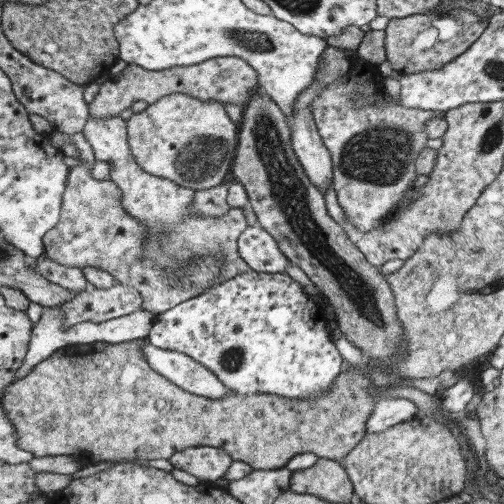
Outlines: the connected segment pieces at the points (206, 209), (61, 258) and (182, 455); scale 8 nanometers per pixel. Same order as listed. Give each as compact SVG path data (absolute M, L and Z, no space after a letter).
M220 183L217 186L205 190L196 190L193 193L190 208L201 217L221 217L230 210L226 203L228 183Z
M62 133L56 135L53 139L55 145L61 145L66 140L70 140L70 143L74 144L79 151L78 158L80 158L80 163L68 169L62 201L60 202L58 222L42 238L42 255L45 258L63 266L71 266L78 269L84 268L84 266L90 266L91 268L108 272L115 278L119 285L129 285L137 289L142 296L141 309L152 312L154 316L173 308L173 306L184 300L189 300L189 298L201 294L210 284L216 282L218 274L221 274L222 271L222 262L224 262L221 257L212 257L211 255L199 257L196 261L188 265L177 267L174 273L170 275L162 273L156 267L156 264L153 263L153 260L147 258L142 259L142 252L144 252L142 244L146 240L146 228L137 222L135 218L127 216L127 212L122 207L121 191L114 182L111 182L108 178L101 180L92 177L90 170L96 160L94 159L91 145L81 133L73 133L72 135Z
M209 446L185 448L166 460L172 468L188 472L200 482L214 483L222 478L227 467L232 464L225 451Z

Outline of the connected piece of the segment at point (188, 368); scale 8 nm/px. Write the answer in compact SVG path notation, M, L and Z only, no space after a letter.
M148 341L142 344L142 353L154 371L185 392L211 400L220 399L227 392L213 372L186 354L157 348Z

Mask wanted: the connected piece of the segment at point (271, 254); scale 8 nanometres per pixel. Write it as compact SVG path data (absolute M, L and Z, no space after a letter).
M258 224L246 226L236 240L236 249L245 264L261 273L284 273L288 260L278 249L277 242Z

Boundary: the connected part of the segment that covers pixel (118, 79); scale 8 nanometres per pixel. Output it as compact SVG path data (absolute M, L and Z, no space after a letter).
M215 57L199 64L172 66L159 71L144 70L137 65L126 64L120 73L117 72L114 76L105 75L99 80L98 92L88 103L88 116L92 116L92 118L117 116L138 100L153 104L159 98L173 93L186 94L201 102L214 100L223 105L245 105L257 88L257 74L253 72L253 67L237 57Z

